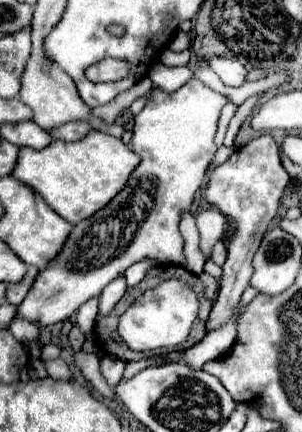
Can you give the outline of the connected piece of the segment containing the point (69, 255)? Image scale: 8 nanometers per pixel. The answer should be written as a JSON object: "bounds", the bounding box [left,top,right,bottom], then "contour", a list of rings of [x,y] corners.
{"bounds":[18,77,226,325],"contour":[[[192,77],[186,85],[182,85],[174,93],[164,93],[158,87],[152,91],[146,107],[134,119],[136,121],[132,129],[134,135],[130,141],[130,149],[140,157],[140,165],[136,165],[124,189],[104,209],[96,211],[94,217],[88,217],[74,225],[62,251],[54,257],[54,261],[50,261],[46,269],[42,269],[36,275],[32,289],[18,307],[20,317],[28,321],[38,321],[40,325],[54,325],[68,319],[88,299],[98,297],[100,291],[110,281],[120,277],[130,265],[138,261],[154,259],[158,263],[172,263],[172,265],[184,263],[184,255],[182,255],[184,241],[178,231],[178,225],[182,215],[190,209],[194,201],[194,193],[202,185],[210,159],[216,153],[214,133],[224,105],[226,99],[220,93],[206,87],[196,77]]]}

